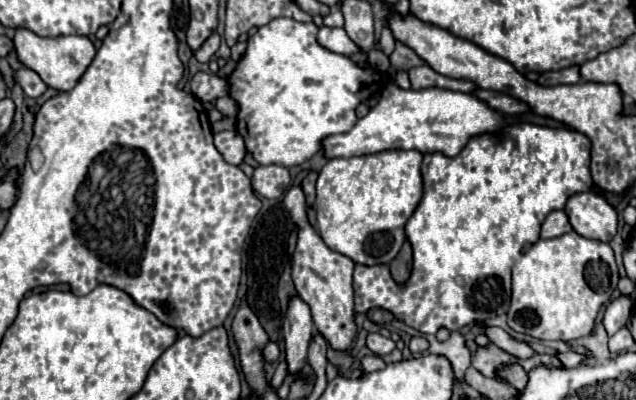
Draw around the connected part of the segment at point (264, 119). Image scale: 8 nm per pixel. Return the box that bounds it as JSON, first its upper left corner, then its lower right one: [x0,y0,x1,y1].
[229,18,381,166]

